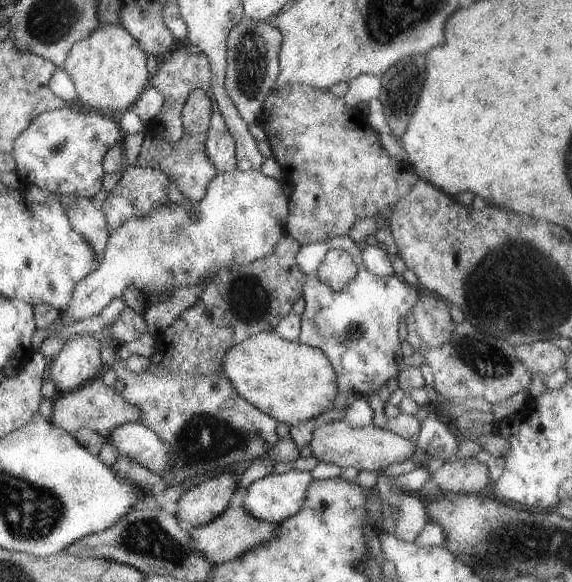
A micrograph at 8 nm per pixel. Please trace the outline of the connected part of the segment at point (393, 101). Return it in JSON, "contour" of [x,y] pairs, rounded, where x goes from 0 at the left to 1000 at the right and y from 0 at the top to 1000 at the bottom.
{"contour":[[[740,93],[712,96],[712,100],[698,103],[687,113],[680,113],[680,119],[666,127],[659,172],[668,182],[670,199],[677,216],[680,216],[682,232],[694,239],[699,239],[705,232],[729,177],[729,168],[741,141],[741,100]]]}

